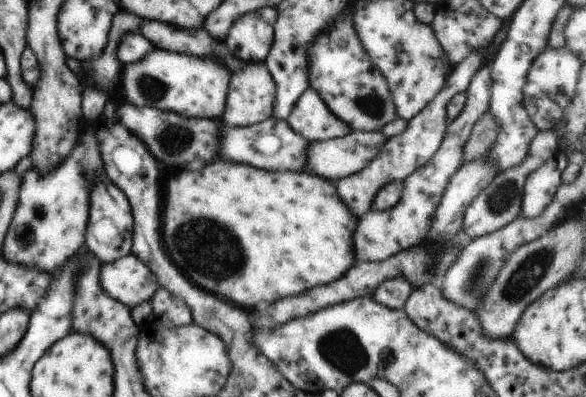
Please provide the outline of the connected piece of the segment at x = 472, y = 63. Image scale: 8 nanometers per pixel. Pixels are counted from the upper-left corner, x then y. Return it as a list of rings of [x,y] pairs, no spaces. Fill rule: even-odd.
[[[473,51],[466,59],[457,63],[439,94],[436,94],[429,106],[408,121],[407,128],[400,135],[390,137],[379,154],[363,170],[355,173],[355,176],[339,180],[337,192],[339,192],[341,200],[347,204],[347,208],[351,208],[353,216],[357,216],[357,218],[363,216],[371,208],[371,202],[381,187],[393,181],[404,181],[409,174],[413,174],[417,168],[421,168],[425,162],[429,162],[429,158],[439,150],[445,130],[447,130],[445,106],[457,93],[466,92],[474,74],[485,63],[485,52]]]

